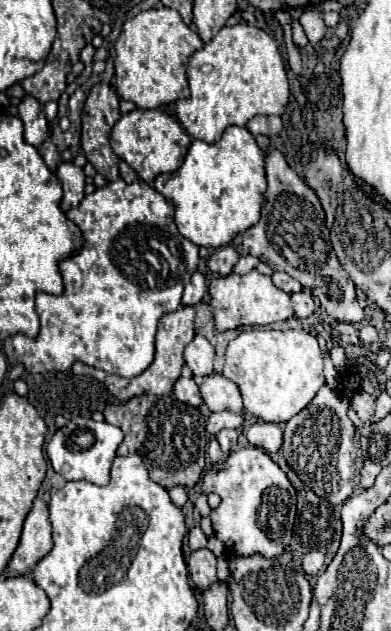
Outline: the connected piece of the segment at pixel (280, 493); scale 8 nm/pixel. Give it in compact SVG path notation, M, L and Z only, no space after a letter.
M247 445L243 449L237 449L229 453L225 461L215 463L209 471L205 471L201 479L201 491L205 493L217 493L221 497L221 505L211 511L213 531L215 535L225 543L229 553L235 555L251 555L251 553L263 553L263 557L277 557L285 551L285 547L291 541L291 529L295 521L295 489L289 483L283 469L259 447Z

